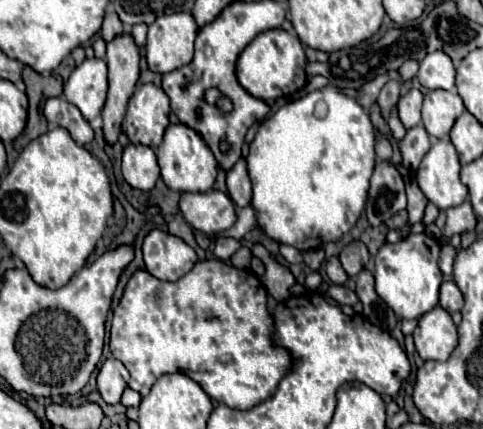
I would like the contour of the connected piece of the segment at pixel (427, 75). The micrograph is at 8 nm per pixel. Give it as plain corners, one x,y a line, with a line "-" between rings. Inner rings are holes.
434,51
420,63
418,81
426,89
446,89
454,91
454,65
444,51

